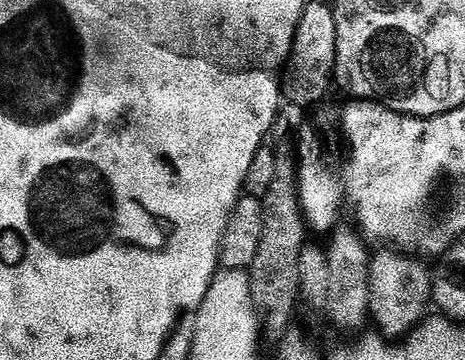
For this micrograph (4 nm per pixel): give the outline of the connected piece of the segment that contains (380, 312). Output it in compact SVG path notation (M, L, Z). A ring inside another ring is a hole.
M381 247L372 254L369 262L371 299L369 316L376 332L386 339L404 339L426 320L433 299L433 275L430 266L425 266L417 257L408 257L408 252L393 247Z

